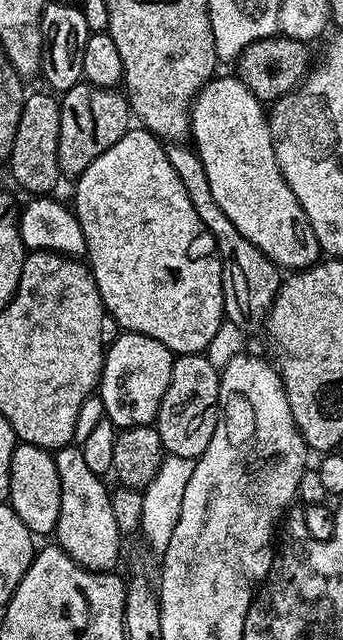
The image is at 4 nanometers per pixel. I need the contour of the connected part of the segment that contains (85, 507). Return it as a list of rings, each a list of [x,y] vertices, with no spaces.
[[[73,443],[67,444],[54,452],[54,456],[57,473],[61,480],[61,512],[55,530],[56,542],[81,566],[90,569],[90,571],[110,572],[114,568],[112,566],[119,559],[121,540],[123,540],[123,534],[117,527],[111,508],[110,488],[106,487],[103,483],[105,481],[93,473],[93,469],[90,469],[89,465],[86,464],[82,446]]]

